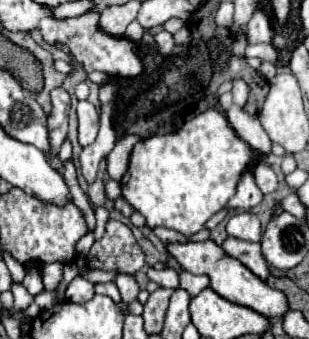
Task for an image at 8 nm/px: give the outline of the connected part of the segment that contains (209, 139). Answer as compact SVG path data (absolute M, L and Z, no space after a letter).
M208 109L204 113L198 113L190 121L182 125L176 133L170 135L152 135L148 139L142 139L134 145L130 153L130 165L126 175L122 177L122 197L146 217L148 227L166 227L174 229L186 237L198 233L204 229L204 223L218 213L230 197L236 193L236 185L246 171L252 157L252 149L246 141L242 141L234 127L228 123L226 115Z

